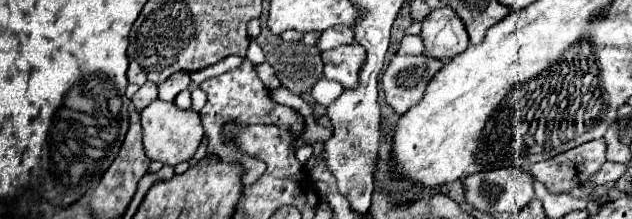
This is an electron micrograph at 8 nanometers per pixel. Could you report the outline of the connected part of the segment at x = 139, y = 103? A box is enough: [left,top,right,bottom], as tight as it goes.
[132,83,158,111]

